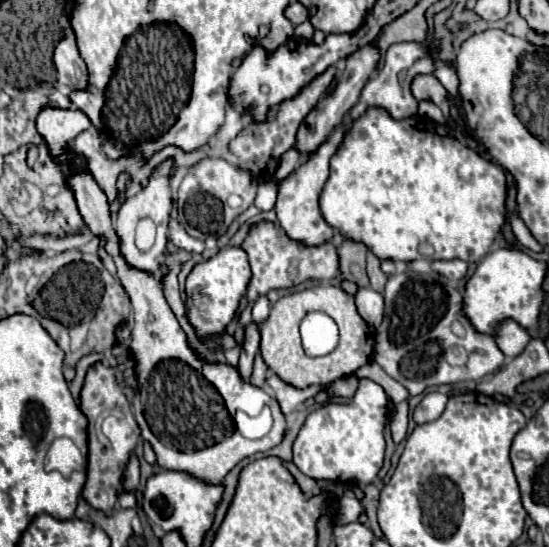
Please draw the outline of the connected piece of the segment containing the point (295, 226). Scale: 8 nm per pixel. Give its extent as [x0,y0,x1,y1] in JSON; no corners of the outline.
[276,123,348,247]

